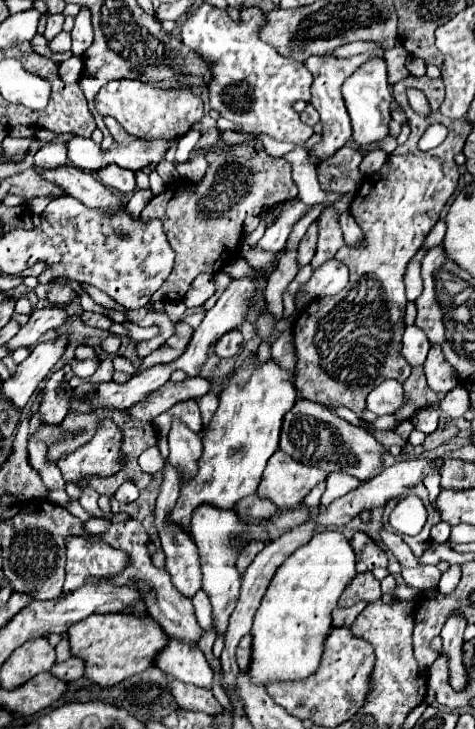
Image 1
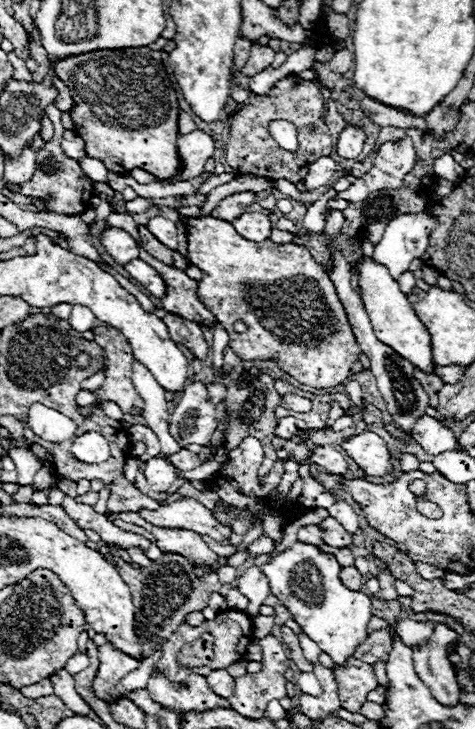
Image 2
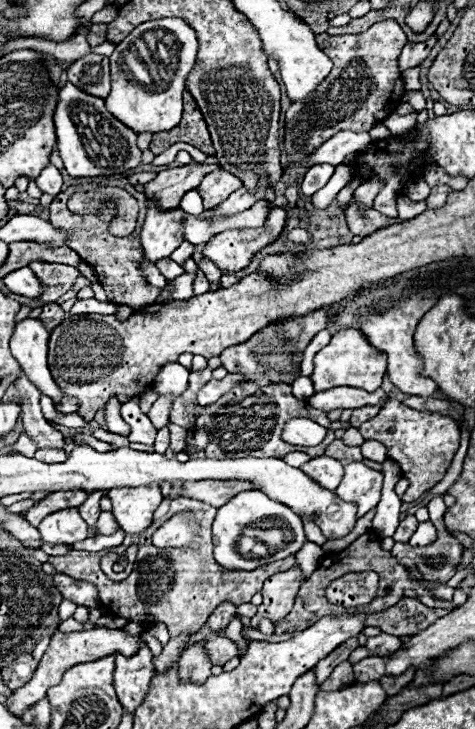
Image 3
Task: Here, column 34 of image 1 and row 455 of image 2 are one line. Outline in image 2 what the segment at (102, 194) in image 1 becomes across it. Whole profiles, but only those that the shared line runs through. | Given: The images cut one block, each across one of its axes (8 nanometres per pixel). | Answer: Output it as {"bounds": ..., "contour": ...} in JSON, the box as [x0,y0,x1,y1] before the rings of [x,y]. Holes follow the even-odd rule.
{"bounds":[132,362,182,456],"contour":[[[134,362],[132,382],[134,382],[138,394],[142,394],[142,400],[144,400],[142,416],[146,420],[146,426],[158,436],[162,452],[166,456],[172,456],[178,450],[182,450],[170,434],[170,424],[168,424],[170,412],[168,412],[168,406],[166,406],[166,400],[164,400],[166,392],[158,386],[154,376],[148,374],[148,370],[140,362]]]}

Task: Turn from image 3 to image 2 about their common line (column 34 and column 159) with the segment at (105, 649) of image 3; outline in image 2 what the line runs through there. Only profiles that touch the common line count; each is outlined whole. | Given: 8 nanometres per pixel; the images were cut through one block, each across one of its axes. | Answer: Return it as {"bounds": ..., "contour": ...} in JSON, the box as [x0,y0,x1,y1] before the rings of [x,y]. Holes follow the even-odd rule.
{"bounds":[146,672,230,712],"contour":[[[154,672],[146,684],[146,690],[150,694],[150,698],[154,698],[154,702],[162,702],[164,706],[168,706],[170,710],[174,712],[186,712],[186,710],[210,710],[214,706],[230,706],[226,702],[226,698],[220,698],[216,696],[208,684],[206,684],[206,678],[200,676],[200,674],[188,674],[186,676],[186,684],[172,684],[162,672]]]}

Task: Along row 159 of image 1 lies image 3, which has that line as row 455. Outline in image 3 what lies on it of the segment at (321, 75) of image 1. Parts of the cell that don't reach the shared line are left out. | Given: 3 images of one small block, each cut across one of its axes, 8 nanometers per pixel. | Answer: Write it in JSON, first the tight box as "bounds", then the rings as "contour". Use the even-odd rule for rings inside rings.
{"bounds":[300,454,342,490],"contour":[[[326,454],[316,456],[312,460],[308,460],[306,464],[300,466],[310,478],[314,478],[320,486],[328,488],[328,490],[336,490],[338,482],[342,482],[342,464],[336,458],[330,458]]]}

